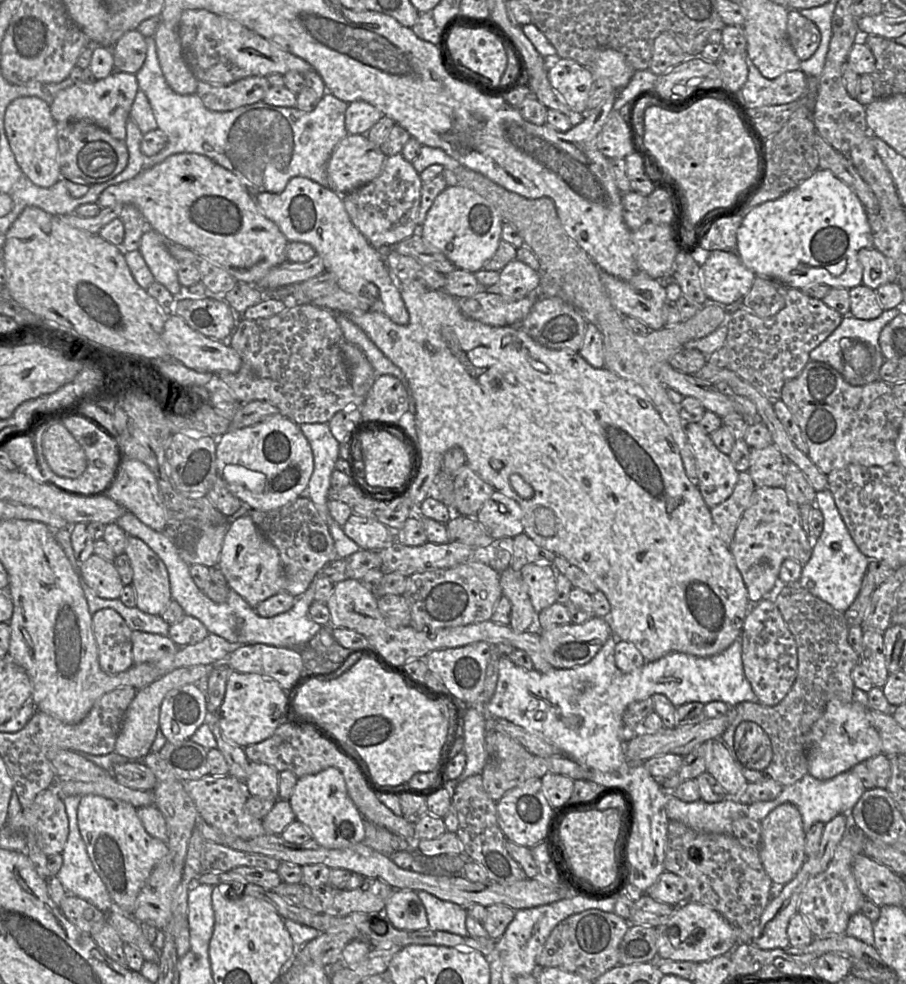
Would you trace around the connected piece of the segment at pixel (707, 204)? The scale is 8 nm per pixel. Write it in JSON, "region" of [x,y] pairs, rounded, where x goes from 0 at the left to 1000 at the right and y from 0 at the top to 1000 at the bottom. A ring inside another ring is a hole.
{"region":[[[777,100],[752,114],[720,108],[711,114],[711,125],[711,146],[731,178],[751,193],[757,214],[754,238],[762,249],[767,249],[774,230],[789,212],[816,209],[838,186],[839,164],[834,151],[811,113],[788,100]]]}

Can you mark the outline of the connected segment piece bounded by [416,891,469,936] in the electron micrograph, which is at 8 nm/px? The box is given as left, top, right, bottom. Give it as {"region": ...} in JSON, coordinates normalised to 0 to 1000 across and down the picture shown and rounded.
{"region":[[[459,905],[466,916],[472,934],[472,944],[491,946],[508,951],[517,951],[514,944],[514,924],[510,921],[487,915],[469,905]]]}

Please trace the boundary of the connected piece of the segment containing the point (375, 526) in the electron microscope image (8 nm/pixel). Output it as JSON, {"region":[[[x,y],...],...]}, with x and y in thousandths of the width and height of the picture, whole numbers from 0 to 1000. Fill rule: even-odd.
{"region":[[[392,521],[387,522],[377,537],[402,559],[419,560],[436,549],[436,540],[414,527]]]}

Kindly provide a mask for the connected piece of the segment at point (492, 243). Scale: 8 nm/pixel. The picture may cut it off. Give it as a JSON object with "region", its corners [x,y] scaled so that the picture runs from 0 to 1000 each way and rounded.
{"region":[[[508,187],[494,189],[479,203],[466,231],[466,240],[502,270],[525,277],[549,255],[556,223],[536,201]]]}

